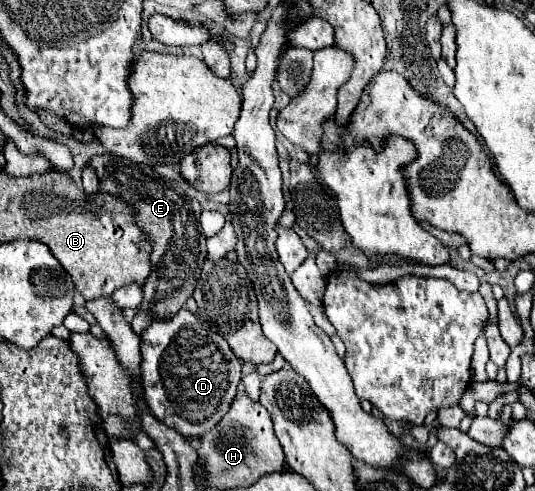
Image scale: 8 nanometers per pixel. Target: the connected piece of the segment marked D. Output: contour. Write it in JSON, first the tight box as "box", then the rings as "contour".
{"box":[141,308,241,438],"contour":[[[183,308],[181,314],[167,318],[167,322],[151,322],[149,328],[141,334],[141,354],[143,396],[147,400],[149,410],[153,410],[153,416],[165,426],[175,428],[185,438],[197,438],[209,432],[221,420],[221,416],[225,416],[241,380],[241,362],[229,350],[229,344],[213,330],[209,330],[209,326],[205,326],[195,314]]]}

